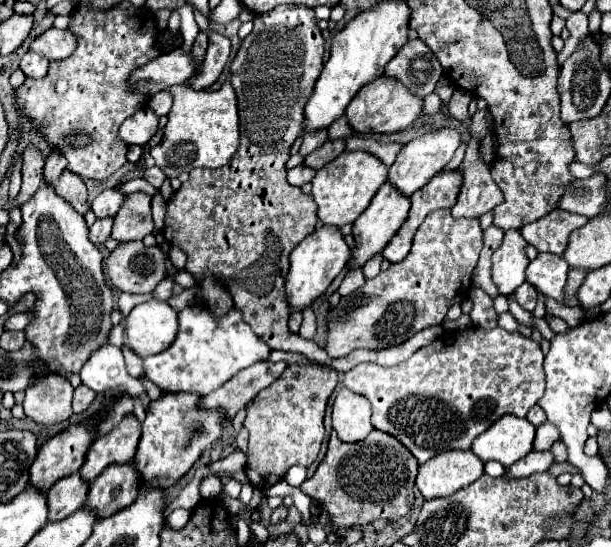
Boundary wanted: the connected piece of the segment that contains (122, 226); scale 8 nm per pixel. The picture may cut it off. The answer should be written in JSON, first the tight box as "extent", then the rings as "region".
{"extent":[111,192,153,242],"region":[[[143,192],[129,194],[121,210],[115,214],[111,236],[117,242],[131,242],[131,240],[143,240],[151,232],[153,232],[151,196]]]}

